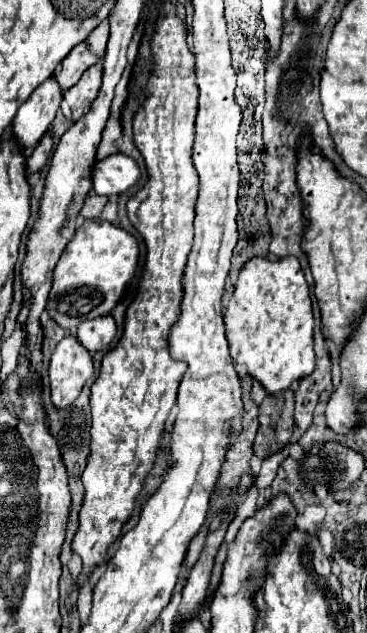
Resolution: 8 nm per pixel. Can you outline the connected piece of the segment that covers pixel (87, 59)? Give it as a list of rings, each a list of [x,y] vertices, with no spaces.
[[[78,43],[78,47],[74,47],[74,51],[70,51],[70,55],[62,61],[60,71],[54,73],[58,85],[62,91],[70,89],[72,85],[76,85],[82,77],[82,73],[92,67],[98,61],[98,57],[94,53],[88,51],[86,43]]]

